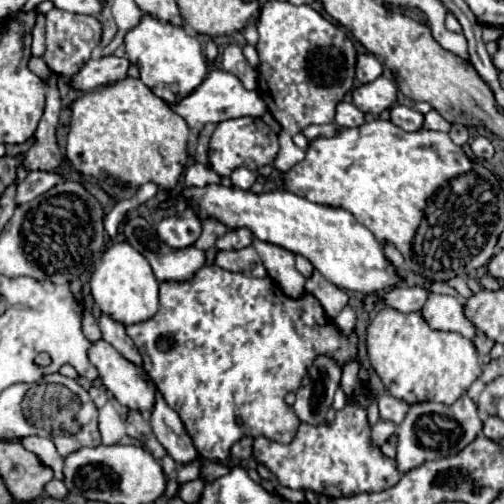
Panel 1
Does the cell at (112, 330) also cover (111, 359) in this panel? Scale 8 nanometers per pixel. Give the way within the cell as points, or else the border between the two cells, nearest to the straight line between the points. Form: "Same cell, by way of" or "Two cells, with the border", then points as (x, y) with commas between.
Two cells, with the border (102, 339), (111, 344), (111, 346), (114, 346), (127, 360), (131, 360), (133, 364), (142, 367)

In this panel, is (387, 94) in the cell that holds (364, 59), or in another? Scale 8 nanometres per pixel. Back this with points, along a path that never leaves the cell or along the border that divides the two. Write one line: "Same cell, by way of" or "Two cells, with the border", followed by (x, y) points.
Two cells, with the border (357, 84), (370, 84), (371, 82), (373, 82), (373, 80), (378, 80), (379, 76), (383, 75)

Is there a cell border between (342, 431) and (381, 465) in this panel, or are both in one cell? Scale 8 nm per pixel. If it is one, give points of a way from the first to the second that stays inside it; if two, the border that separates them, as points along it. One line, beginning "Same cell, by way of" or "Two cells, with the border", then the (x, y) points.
Same cell, by way of (344, 444)

